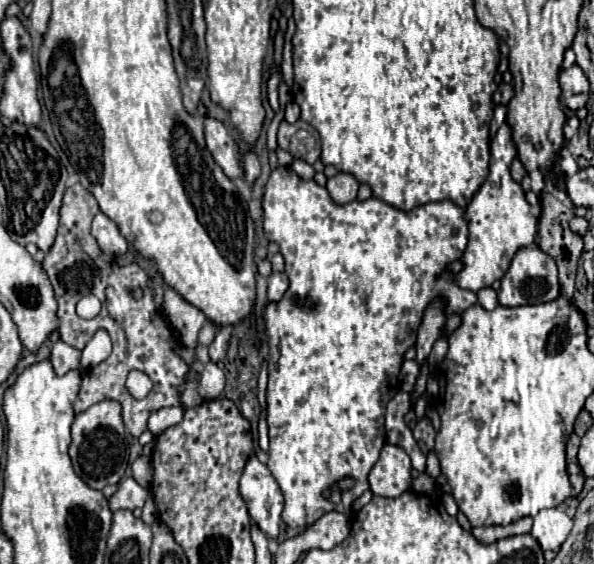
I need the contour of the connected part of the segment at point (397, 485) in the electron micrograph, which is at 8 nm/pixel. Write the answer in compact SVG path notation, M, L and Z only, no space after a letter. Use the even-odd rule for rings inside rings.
M386 443L380 459L370 471L370 491L380 497L400 497L412 485L412 465L408 453L398 447Z

